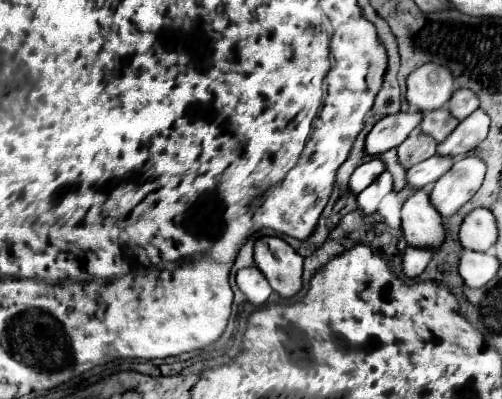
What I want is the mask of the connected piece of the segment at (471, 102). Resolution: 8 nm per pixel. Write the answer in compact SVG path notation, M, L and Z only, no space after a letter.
M456 89L454 97L448 101L448 111L458 121L466 119L476 109L478 109L478 97L470 89Z

